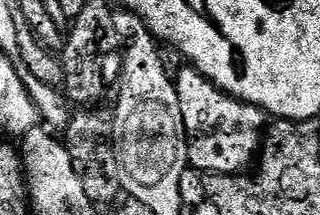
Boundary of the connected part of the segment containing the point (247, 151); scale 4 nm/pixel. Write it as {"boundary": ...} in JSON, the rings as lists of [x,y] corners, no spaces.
{"boundary":[[[183,67],[173,77],[177,91],[177,103],[181,103],[181,119],[187,136],[188,159],[192,170],[200,169],[203,175],[229,173],[239,175],[247,164],[252,164],[261,138],[268,124],[268,114],[255,105],[239,101],[217,88],[209,78],[197,70]]]}

